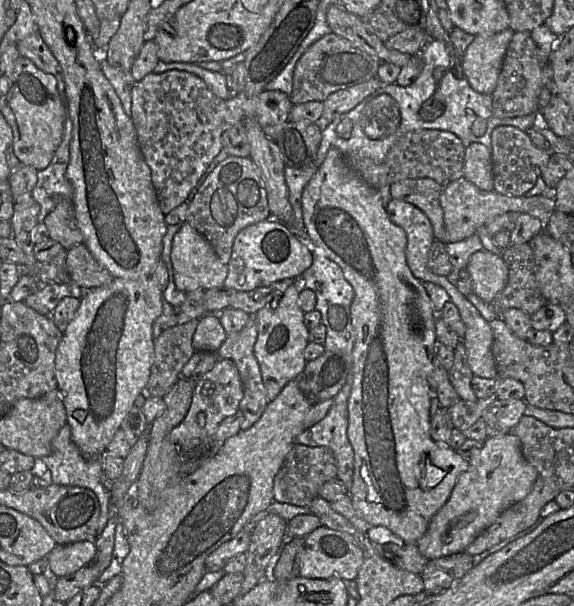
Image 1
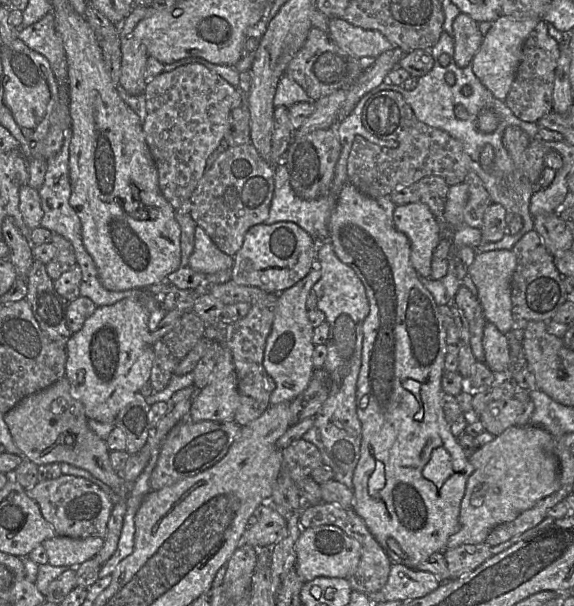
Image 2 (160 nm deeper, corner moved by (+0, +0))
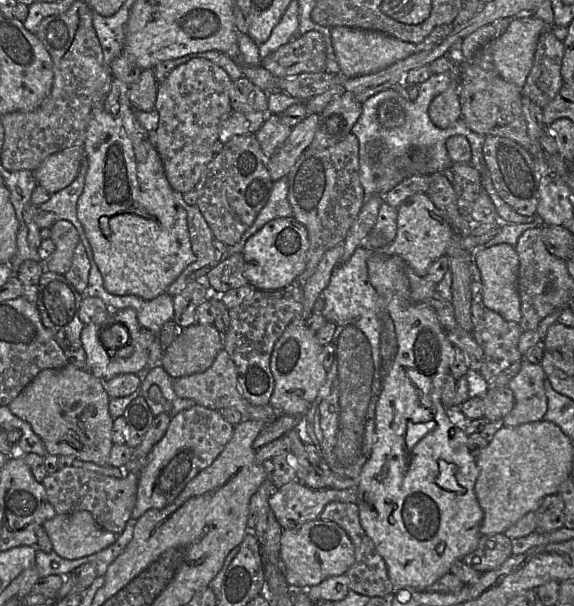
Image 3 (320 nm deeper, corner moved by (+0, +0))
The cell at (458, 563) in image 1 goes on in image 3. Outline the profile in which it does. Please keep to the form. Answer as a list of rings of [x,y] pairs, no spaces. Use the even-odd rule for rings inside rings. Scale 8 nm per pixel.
[[[503,533],[483,535],[477,548],[461,560],[480,573],[484,573],[501,566],[512,556],[512,542]]]

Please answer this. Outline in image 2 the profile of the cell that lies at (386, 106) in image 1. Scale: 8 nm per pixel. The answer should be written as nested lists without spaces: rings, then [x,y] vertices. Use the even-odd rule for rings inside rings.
[[[380,91],[372,96],[363,108],[362,123],[374,136],[383,140],[396,140],[399,143],[396,148],[387,148],[373,144],[361,136],[355,137],[347,160],[348,182],[369,197],[375,199],[389,196],[395,189],[411,185],[427,176],[439,176],[448,186],[453,186],[464,182],[465,176],[470,171],[462,143],[445,131],[418,121],[410,105],[397,91]]]

